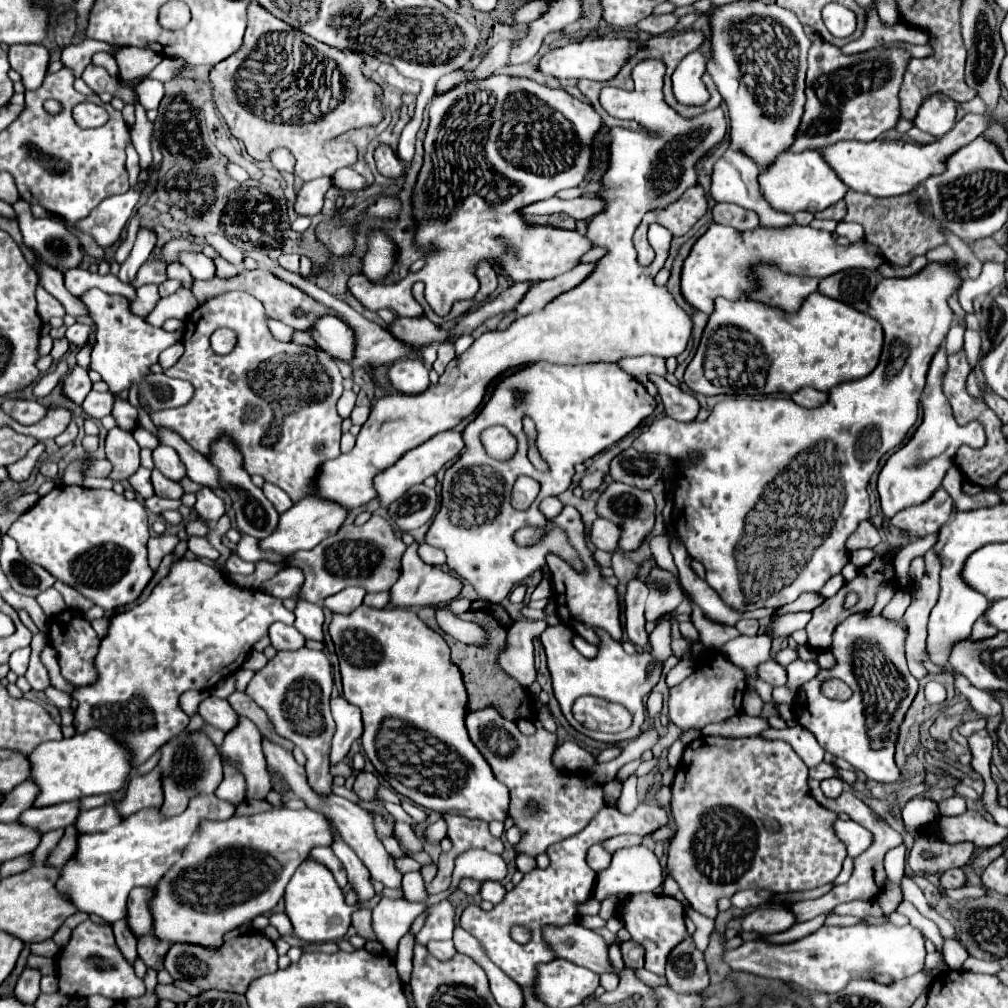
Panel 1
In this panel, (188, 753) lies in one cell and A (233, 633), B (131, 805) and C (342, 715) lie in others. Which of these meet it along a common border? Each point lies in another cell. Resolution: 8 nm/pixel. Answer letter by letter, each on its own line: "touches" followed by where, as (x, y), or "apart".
A: touches (172, 736)
B: touches (161, 786)
C: apart

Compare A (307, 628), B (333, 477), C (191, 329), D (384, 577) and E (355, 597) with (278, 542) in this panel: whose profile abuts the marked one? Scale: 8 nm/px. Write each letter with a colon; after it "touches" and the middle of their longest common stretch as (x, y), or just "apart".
A: apart
B: touches (330, 500)
C: touches (302, 499)
D: touches (317, 544)
E: apart

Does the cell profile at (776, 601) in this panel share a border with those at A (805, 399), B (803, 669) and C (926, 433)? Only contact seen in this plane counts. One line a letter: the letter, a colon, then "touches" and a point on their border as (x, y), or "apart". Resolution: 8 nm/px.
A: touches (812, 407)
B: apart
C: touches (927, 373)

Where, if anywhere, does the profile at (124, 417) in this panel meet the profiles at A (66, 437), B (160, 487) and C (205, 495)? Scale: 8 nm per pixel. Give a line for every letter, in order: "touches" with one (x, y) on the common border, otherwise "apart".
A: apart
B: apart
C: apart

